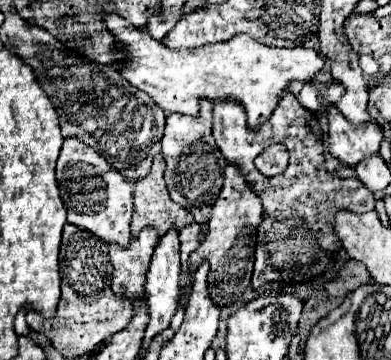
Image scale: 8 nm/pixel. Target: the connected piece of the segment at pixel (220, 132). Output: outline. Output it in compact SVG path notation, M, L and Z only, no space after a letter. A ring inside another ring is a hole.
M286 94L286 98L282 98L282 106L278 106L278 110L270 116L270 122L266 122L266 126L260 126L258 130L250 130L246 124L246 112L242 110L242 106L238 106L238 102L214 102L212 134L214 134L214 140L220 148L220 152L224 154L224 158L230 164L238 166L240 174L246 178L246 182L250 182L250 188L264 200L264 204L262 204L264 220L262 220L258 236L256 236L256 260L254 260L254 274L252 274L252 290L262 290L270 282L280 282L280 284L310 282L310 280L288 280L288 276L290 274L296 276L302 272L312 274L312 266L314 266L314 278L328 272L332 268L334 256L342 248L342 244L334 232L336 214L342 210L350 210L356 214L370 212L370 210L374 210L374 196L370 194L370 190L366 190L362 186L362 182L358 178L334 178L328 174L323 154L324 134L318 124L316 112L302 108L298 104L296 96ZM272 144L284 144L290 152L288 170L286 170L286 174L282 174L280 180L264 178L254 166L254 158Z

